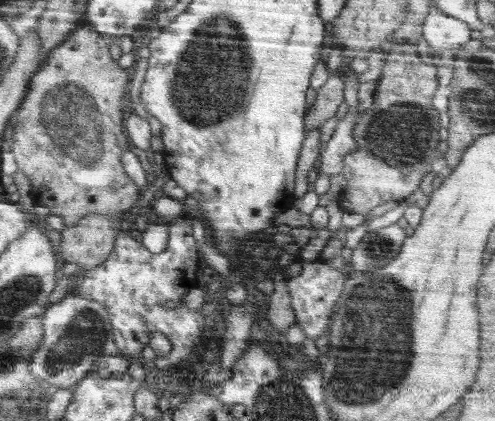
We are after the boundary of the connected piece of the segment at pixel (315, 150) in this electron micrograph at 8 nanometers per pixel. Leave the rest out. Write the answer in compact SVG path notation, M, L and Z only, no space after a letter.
M320 128L310 129L306 132L306 140L298 158L296 168L296 198L303 198L308 191L308 173L317 166L323 145L320 143Z

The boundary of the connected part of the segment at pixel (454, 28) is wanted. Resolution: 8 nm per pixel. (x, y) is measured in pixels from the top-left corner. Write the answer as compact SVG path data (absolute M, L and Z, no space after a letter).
M431 6L422 28L422 38L432 52L459 49L470 38L471 28L466 22L446 15L438 7Z

